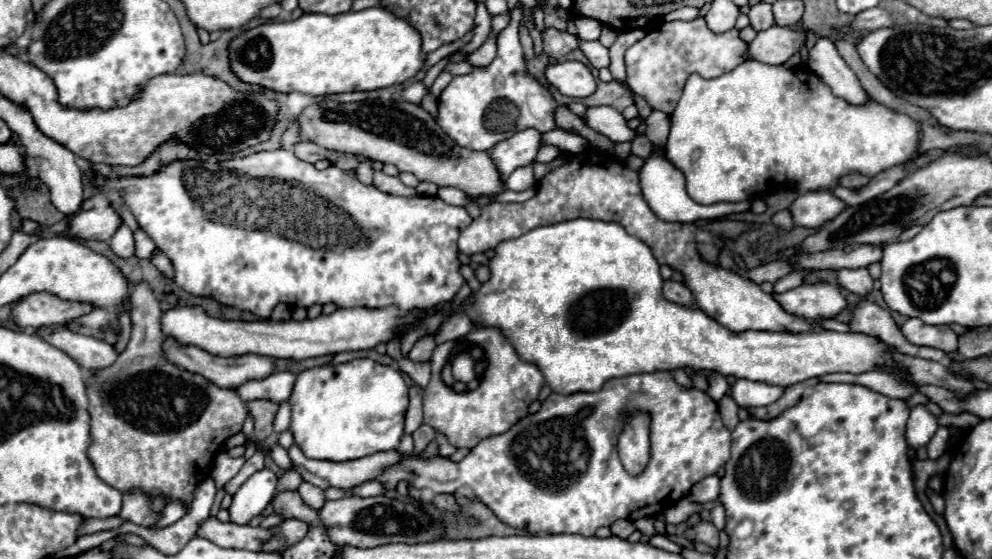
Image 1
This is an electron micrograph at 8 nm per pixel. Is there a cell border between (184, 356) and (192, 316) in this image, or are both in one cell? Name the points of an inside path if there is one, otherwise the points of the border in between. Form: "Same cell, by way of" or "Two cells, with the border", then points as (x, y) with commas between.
Two cells, with the border (163, 340), (173, 339), (182, 347), (194, 346), (203, 349), (205, 352), (210, 353), (210, 355), (220, 357), (239, 357), (247, 354), (266, 356)

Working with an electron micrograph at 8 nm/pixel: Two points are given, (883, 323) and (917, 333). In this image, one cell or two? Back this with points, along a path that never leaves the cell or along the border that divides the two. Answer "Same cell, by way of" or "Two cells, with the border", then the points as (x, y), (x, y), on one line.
Two cells, with the border (900, 326), (900, 329), (902, 330), (904, 337), (906, 337), (908, 341), (914, 343), (914, 345), (935, 347), (936, 349), (944, 350), (947, 354)

